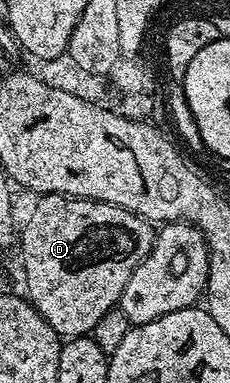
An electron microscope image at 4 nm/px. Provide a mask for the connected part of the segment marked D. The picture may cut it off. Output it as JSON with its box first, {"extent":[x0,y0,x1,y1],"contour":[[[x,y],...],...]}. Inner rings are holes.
{"extent":[20,195,156,337],"contour":[[[43,195],[38,200],[36,209],[33,210],[32,217],[26,224],[20,227],[20,245],[22,241],[22,271],[26,274],[26,291],[31,303],[37,307],[38,312],[52,325],[52,329],[59,337],[86,337],[93,332],[94,326],[110,310],[119,306],[124,285],[132,277],[132,273],[144,261],[146,254],[154,247],[156,231],[151,220],[142,218],[141,215],[133,215],[131,211],[125,211],[122,207],[117,207],[114,203],[100,203],[92,199],[76,199],[65,195]]]}

